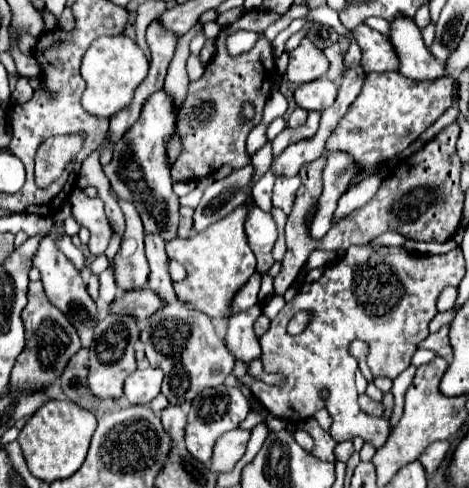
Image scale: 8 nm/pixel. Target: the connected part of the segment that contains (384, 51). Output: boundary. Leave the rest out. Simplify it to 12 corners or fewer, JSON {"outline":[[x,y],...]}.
{"outline":[[367,25],[353,29],[365,73],[397,71],[387,37]]}

